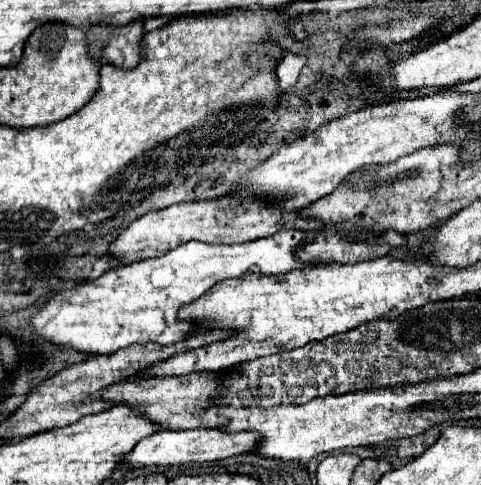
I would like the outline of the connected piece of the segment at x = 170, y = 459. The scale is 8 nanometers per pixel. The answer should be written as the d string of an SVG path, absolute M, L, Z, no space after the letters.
M195 428L195 430L161 430L155 432L153 436L143 438L135 450L131 450L123 464L131 464L131 466L171 466L171 464L189 464L189 462L215 462L215 460L223 460L229 456L237 456L243 452L251 452L255 450L255 446L259 444L261 436L259 434L251 434L251 432L239 432L239 434L231 434L225 430L217 430L217 428Z

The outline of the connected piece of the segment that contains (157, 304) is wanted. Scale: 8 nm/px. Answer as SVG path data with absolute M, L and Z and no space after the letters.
M279 230L273 236L267 238L257 238L251 242L243 244L205 244L205 242L185 242L173 250L169 250L165 256L159 258L149 258L141 262L133 262L127 266L119 266L115 270L105 272L97 280L87 280L71 290L57 292L49 304L45 304L43 310L39 310L33 318L33 330L43 338L59 346L69 346L79 352L87 354L113 354L121 348L127 348L131 344L147 344L147 342L157 342L157 344L175 344L181 342L183 338L189 338L197 334L197 326L189 320L179 320L177 312L197 300L205 290L215 286L221 280L227 278L241 278L247 272L261 270L263 274L283 274L295 268L303 268L303 260L295 256L295 250L303 242L313 242L317 234L315 232L303 232L303 230Z

